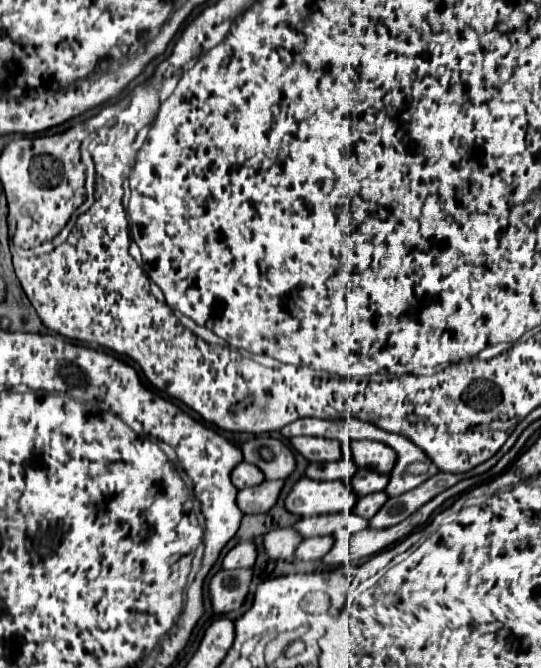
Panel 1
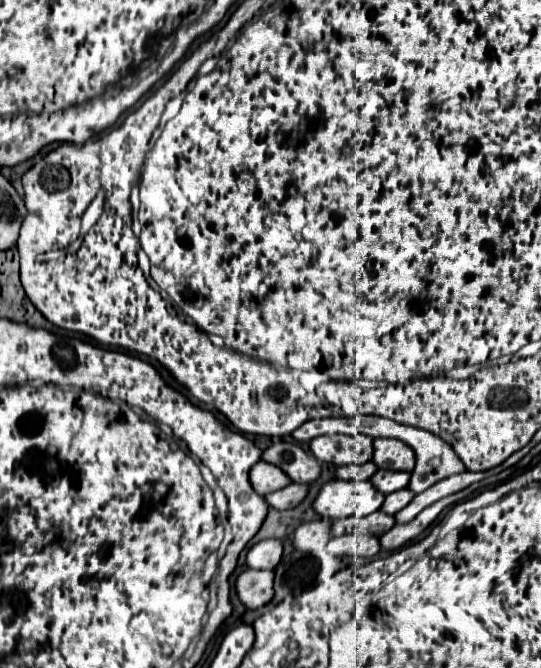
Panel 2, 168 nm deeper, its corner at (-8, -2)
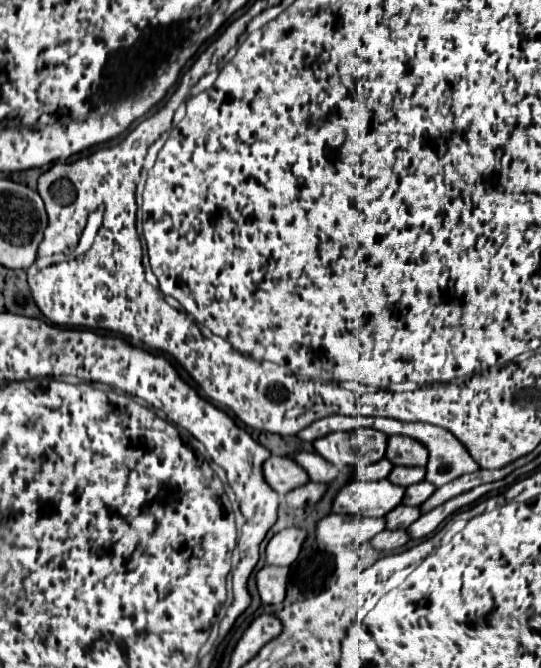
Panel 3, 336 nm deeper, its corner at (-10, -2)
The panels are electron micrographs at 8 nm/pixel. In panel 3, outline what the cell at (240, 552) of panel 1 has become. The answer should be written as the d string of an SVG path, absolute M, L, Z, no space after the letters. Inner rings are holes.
M296 526L278 532L266 546L266 564L290 566L298 558L306 536L308 532Z

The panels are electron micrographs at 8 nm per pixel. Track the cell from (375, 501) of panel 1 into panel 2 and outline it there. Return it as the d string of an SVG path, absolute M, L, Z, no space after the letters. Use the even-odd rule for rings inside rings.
M396 490L394 494L388 494L386 498L384 498L384 504L380 506L380 510L384 512L384 514L396 514L398 510L402 510L410 500L414 498L414 494L410 492L410 490Z

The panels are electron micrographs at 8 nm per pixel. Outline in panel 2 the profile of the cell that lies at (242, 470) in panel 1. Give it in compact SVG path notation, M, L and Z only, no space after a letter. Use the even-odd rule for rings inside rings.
M260 460L250 470L250 484L258 494L264 496L264 494L270 494L270 492L280 490L286 484L290 484L290 478L286 474L282 474L282 470L278 466L272 466L272 464Z

